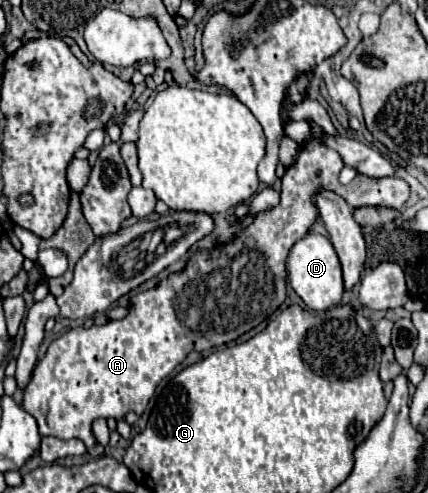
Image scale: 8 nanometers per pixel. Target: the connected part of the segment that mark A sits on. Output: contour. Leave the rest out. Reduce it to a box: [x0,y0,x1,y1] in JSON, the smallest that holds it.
[23,121,409,457]

